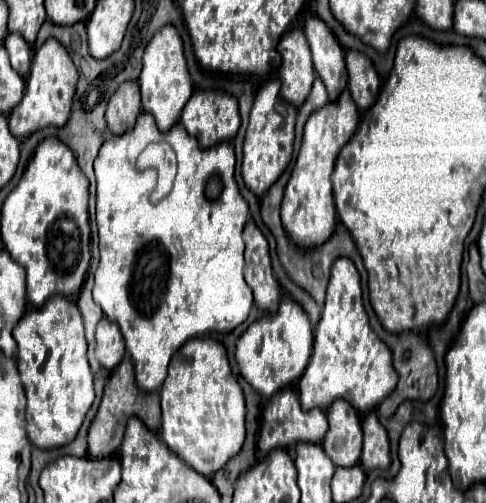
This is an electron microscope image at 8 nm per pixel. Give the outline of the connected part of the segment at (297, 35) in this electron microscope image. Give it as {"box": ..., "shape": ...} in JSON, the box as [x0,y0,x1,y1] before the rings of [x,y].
{"box":[280,29,314,105],"shape":[[[292,29],[280,39],[280,55],[280,93],[290,103],[300,105],[308,97],[314,81],[312,55],[302,29]]]}

